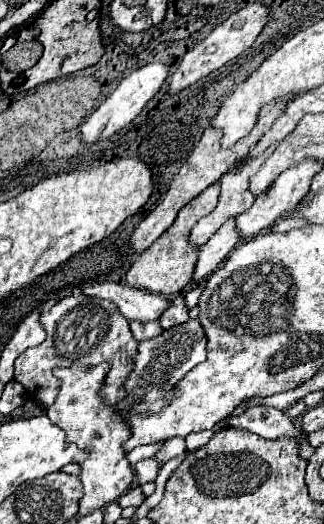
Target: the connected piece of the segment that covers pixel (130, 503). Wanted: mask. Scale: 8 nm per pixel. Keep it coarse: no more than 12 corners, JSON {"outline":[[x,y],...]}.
{"outline":[[132,487],[118,503],[138,507],[144,501],[140,487]]}

